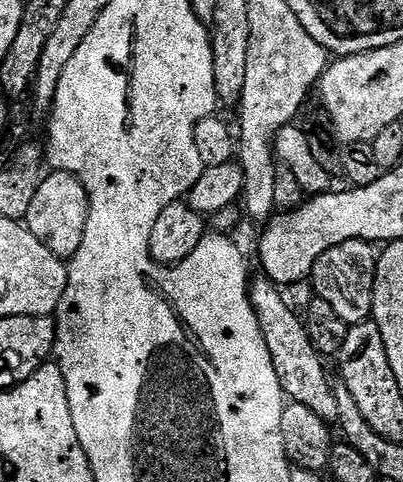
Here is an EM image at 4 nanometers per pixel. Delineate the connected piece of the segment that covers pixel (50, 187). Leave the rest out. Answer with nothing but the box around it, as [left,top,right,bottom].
[24,170,90,261]

